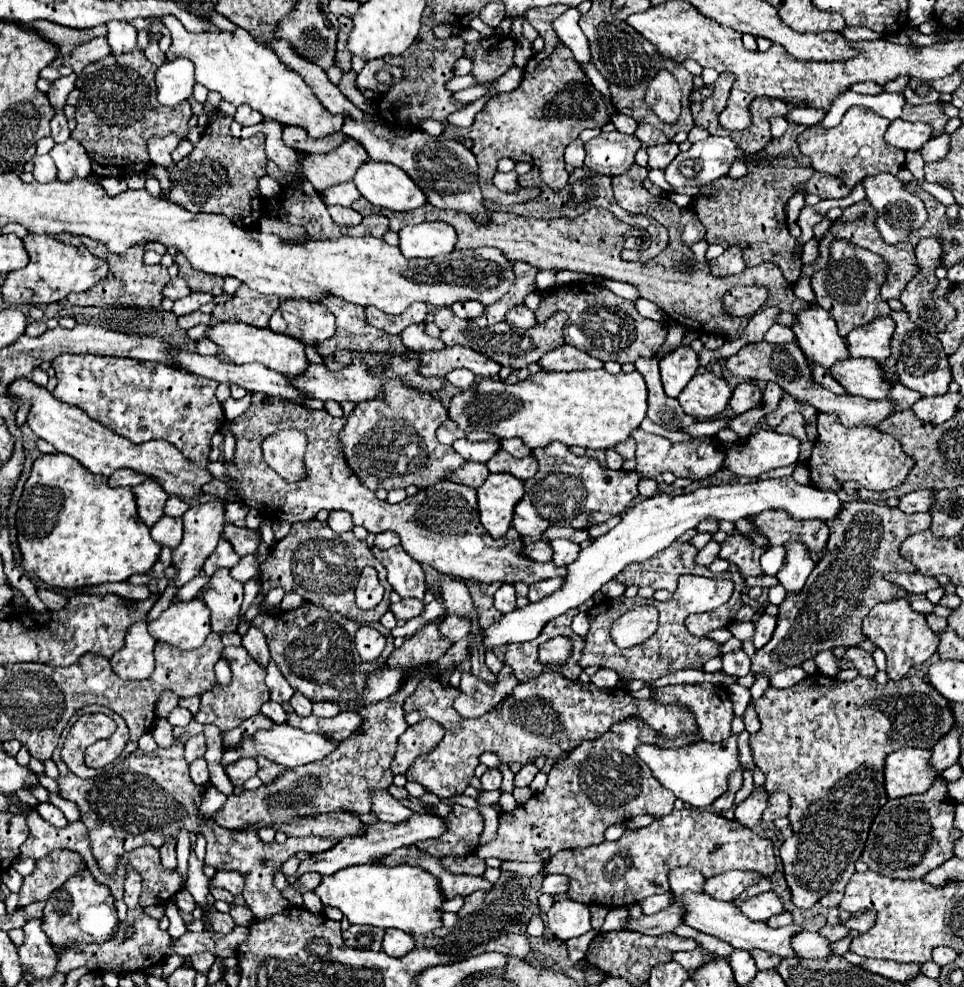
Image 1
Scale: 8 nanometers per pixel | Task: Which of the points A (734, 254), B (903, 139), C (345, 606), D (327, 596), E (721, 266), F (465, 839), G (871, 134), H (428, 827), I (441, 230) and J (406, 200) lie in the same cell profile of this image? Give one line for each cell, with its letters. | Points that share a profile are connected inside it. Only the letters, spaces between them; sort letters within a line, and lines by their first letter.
A E
B
C D
F
G
H
I
J

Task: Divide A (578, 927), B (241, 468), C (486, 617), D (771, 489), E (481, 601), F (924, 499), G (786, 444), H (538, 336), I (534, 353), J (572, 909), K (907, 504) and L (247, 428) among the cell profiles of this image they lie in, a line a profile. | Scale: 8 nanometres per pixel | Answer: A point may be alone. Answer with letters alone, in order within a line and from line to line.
A J
B L
C E
D
F K
G
H I

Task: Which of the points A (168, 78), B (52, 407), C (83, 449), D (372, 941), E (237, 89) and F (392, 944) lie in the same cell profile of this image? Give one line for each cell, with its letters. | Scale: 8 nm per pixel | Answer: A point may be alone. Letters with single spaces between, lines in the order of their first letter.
A
B C
D
E
F

